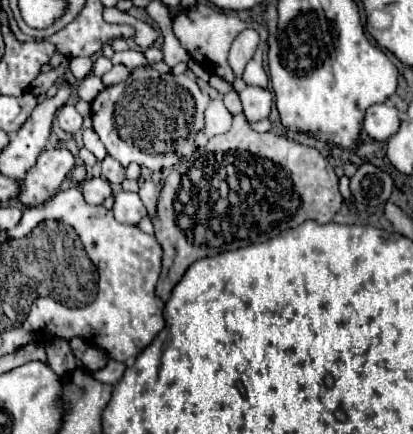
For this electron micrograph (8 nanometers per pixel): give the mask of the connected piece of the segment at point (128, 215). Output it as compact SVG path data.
M118 191L114 195L114 217L120 223L138 223L144 215L148 215L142 199L138 197L138 193L130 193L130 191Z

